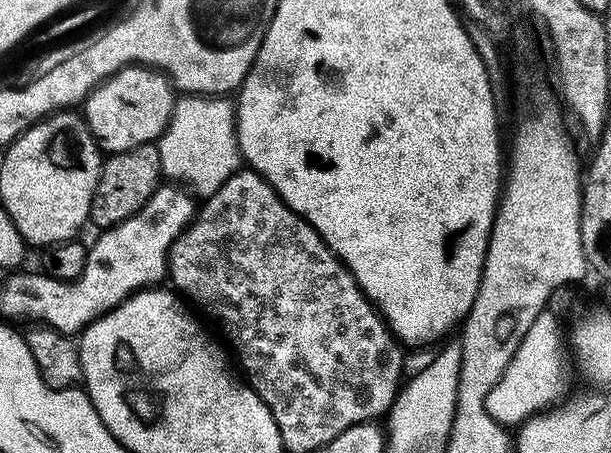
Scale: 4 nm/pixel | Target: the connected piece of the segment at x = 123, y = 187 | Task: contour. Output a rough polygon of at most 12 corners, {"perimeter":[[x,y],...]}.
{"perimeter":[[156,143],[109,154],[88,218],[136,215],[161,185]]}

